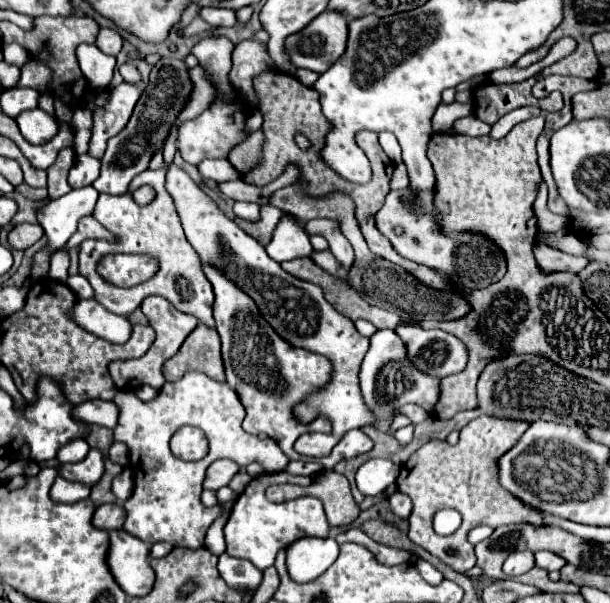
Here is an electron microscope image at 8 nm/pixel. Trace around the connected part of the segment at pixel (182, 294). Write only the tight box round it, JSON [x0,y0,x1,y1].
[80,167,214,327]

